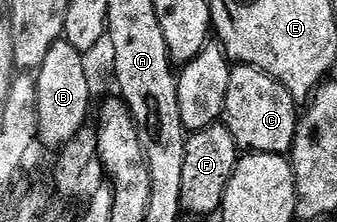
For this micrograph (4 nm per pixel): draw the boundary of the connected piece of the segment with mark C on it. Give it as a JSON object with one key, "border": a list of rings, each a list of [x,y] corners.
{"border":[[[247,64],[231,67],[224,113],[226,129],[247,153],[263,152],[277,156],[289,153],[296,138],[296,126],[300,115],[296,97],[276,78],[264,70]]]}

